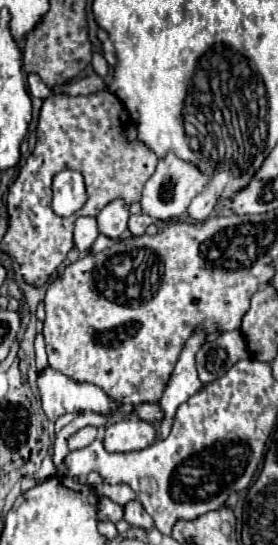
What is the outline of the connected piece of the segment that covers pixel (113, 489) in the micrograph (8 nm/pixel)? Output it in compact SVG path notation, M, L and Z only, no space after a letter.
M102 483L102 485L96 487L96 493L98 495L104 495L104 497L110 497L114 503L118 503L122 507L128 501L136 499L136 493L128 485L124 485L124 483L118 483L118 485L106 485L106 483Z

